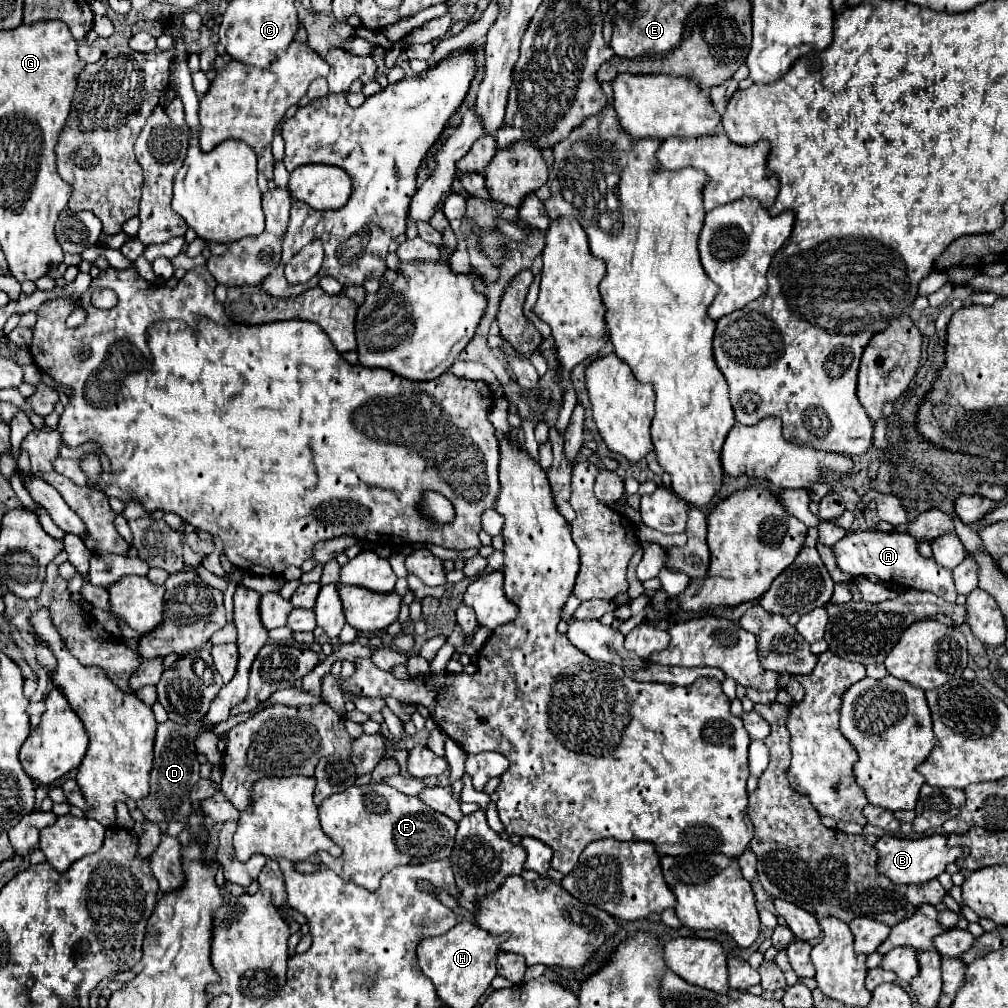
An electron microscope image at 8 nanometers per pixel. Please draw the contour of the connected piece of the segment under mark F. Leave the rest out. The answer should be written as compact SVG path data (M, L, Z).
M368 783L364 787L352 785L348 791L328 797L320 805L320 823L322 823L324 833L338 847L342 847L342 857L334 859L328 853L320 853L320 861L326 867L330 867L344 881L352 881L356 885L362 885L368 891L378 891L380 879L398 865L406 865L406 863L420 865L420 863L450 857L452 847L454 847L454 835L456 835L456 829L458 829L456 821L452 821L450 817L426 807L418 797L408 797L408 795L400 793L398 789L394 789L390 785L384 785L384 783L382 785Z

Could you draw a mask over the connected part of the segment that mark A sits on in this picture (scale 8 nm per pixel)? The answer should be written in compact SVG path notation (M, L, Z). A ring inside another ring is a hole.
M856 531L848 533L844 539L832 545L836 555L836 563L844 573L852 577L878 577L888 583L898 583L900 587L930 591L942 597L948 603L956 601L956 587L952 579L952 571L938 567L934 559L926 559L918 553L918 543L910 539L906 533L884 533L884 531Z

